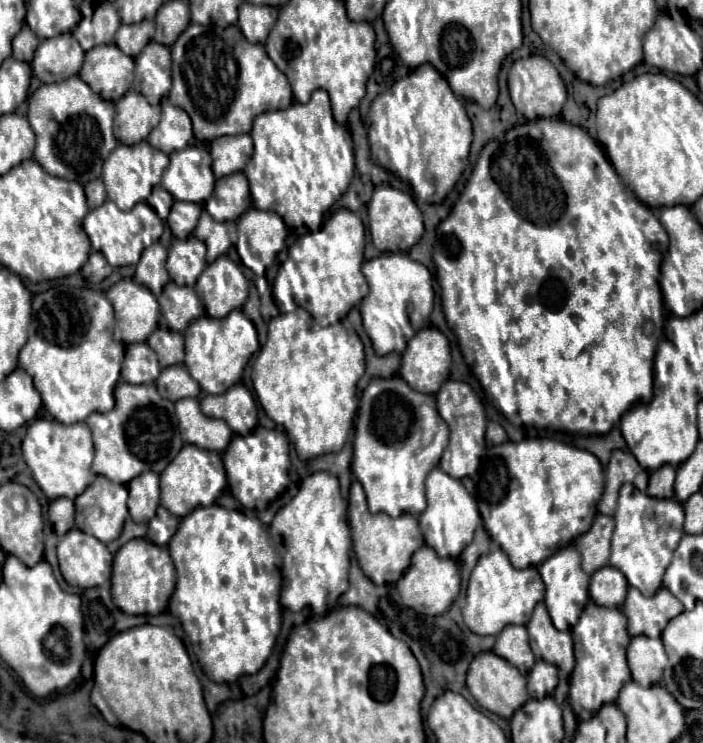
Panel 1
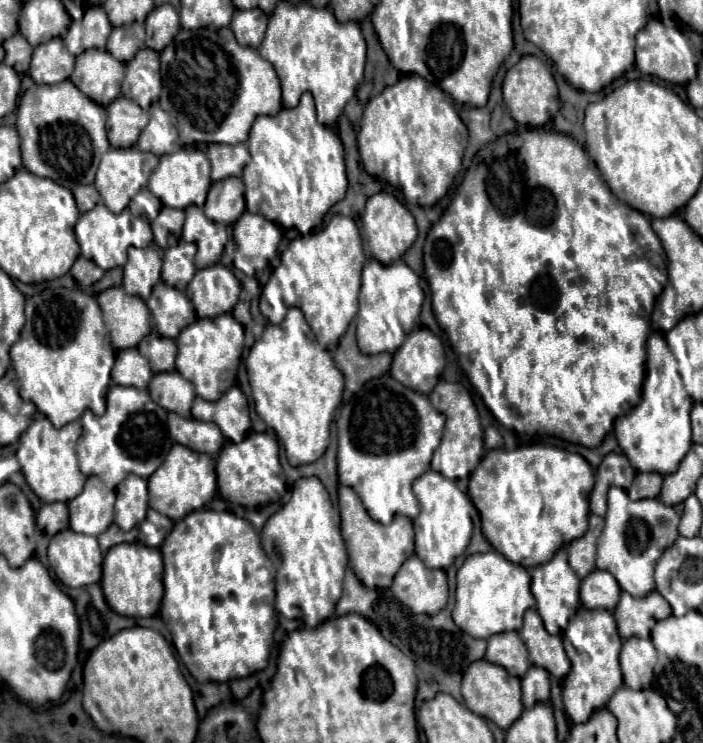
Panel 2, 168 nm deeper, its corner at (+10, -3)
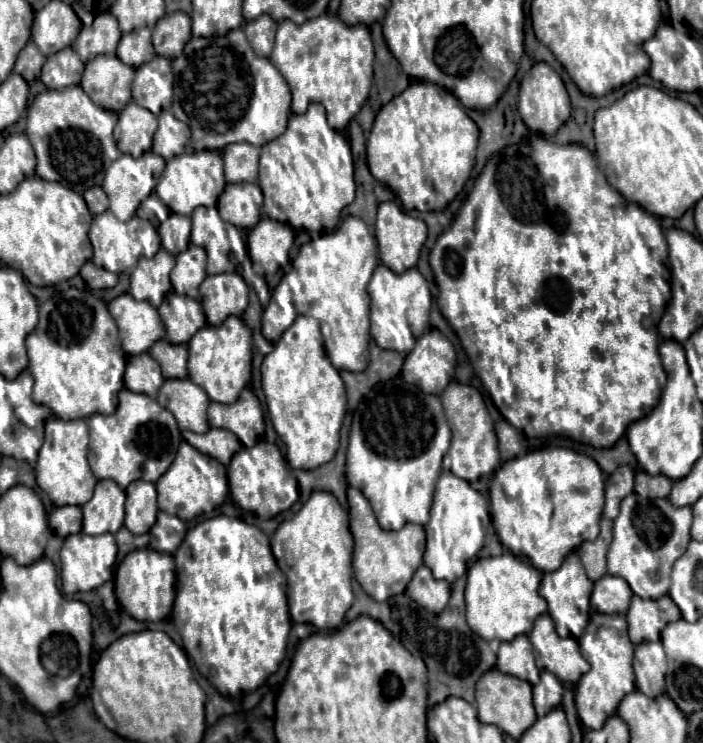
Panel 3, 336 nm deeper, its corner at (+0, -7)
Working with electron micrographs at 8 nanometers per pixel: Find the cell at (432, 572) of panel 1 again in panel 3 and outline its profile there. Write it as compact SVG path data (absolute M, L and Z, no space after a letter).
M419 566L411 584L407 586L405 594L417 602L419 606L423 606L429 612L439 614L447 602L449 602L449 592L451 586L445 580L435 580L431 570L427 566Z

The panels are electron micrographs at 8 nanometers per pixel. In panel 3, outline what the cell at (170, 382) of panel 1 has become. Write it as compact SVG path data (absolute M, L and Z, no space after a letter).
M189 378L165 380L163 388L159 390L157 402L175 416L181 430L191 430L191 432L209 430L207 408L211 400L207 392Z

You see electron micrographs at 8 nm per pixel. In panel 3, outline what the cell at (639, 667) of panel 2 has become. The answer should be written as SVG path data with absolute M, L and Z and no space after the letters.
M661 642L639 644L635 646L635 682L637 690L655 698L665 690L665 672L667 672L667 658Z

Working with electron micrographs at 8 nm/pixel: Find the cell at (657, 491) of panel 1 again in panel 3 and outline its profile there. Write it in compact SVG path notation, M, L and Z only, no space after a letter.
M643 470L635 474L635 492L647 498L667 498L671 492L671 480L667 476L651 476Z

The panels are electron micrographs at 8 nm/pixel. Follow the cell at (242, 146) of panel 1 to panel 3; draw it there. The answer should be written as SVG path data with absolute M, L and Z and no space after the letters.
M247 142L229 144L223 150L227 182L257 182L259 152L261 152L259 146Z

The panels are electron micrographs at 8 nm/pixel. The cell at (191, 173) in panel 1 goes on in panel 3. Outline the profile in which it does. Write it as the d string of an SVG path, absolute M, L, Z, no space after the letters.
M203 150L203 152L179 154L167 160L167 168L159 178L155 192L171 212L189 216L197 206L215 206L223 188L225 188L225 176L223 176L221 154L217 150Z

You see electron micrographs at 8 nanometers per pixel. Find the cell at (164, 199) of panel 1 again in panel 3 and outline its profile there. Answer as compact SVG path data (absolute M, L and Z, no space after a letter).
M151 194L147 200L143 200L143 204L139 204L137 216L143 218L143 220L149 220L153 226L159 226L163 220L167 220L169 210L167 210L167 206L159 200L157 194Z

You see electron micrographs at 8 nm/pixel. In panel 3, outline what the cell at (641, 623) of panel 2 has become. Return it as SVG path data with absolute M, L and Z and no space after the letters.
M633 596L627 610L629 638L633 644L659 642L661 630L679 618L681 612L669 596L661 596L657 600L643 600L639 596Z

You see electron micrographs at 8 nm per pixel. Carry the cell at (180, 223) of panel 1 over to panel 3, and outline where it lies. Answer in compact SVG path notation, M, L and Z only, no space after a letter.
M171 214L159 226L161 246L171 254L185 252L189 246L189 232L191 232L191 218L181 216L181 214Z

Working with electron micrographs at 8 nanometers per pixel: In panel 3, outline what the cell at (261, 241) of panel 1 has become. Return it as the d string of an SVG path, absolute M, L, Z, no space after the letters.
M263 218L247 238L249 256L257 274L273 274L289 264L289 248L293 246L295 232L289 224Z

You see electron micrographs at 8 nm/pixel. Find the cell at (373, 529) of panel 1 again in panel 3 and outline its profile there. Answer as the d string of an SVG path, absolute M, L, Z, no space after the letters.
M357 488L347 490L347 500L349 500L349 518L351 518L349 528L355 540L353 572L355 572L357 582L377 602L385 602L387 598L395 594L403 594L415 568L423 564L423 552L425 552L423 526L405 524L399 532L387 532L377 524L377 518L371 510L369 500Z

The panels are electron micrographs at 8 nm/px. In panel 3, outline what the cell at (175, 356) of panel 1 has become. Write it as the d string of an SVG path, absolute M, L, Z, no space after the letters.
M159 340L153 344L149 354L161 364L165 378L187 378L187 346Z

